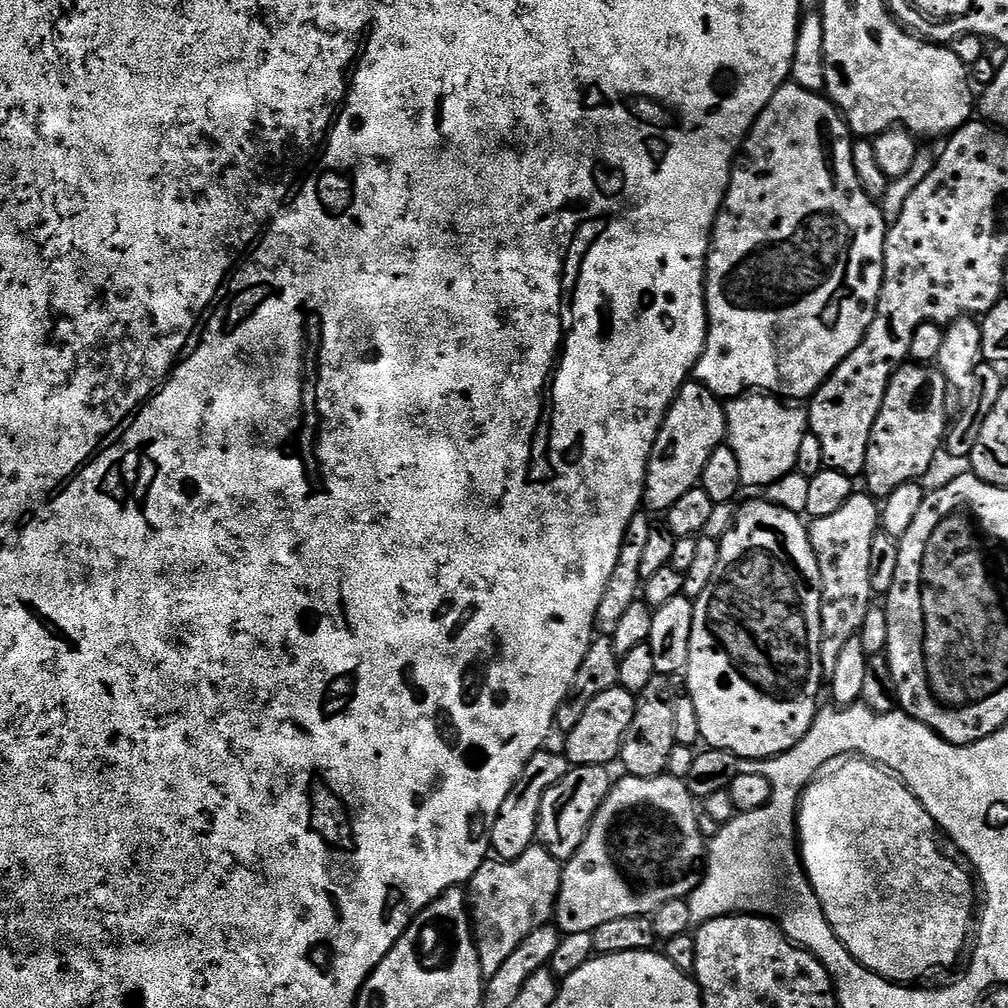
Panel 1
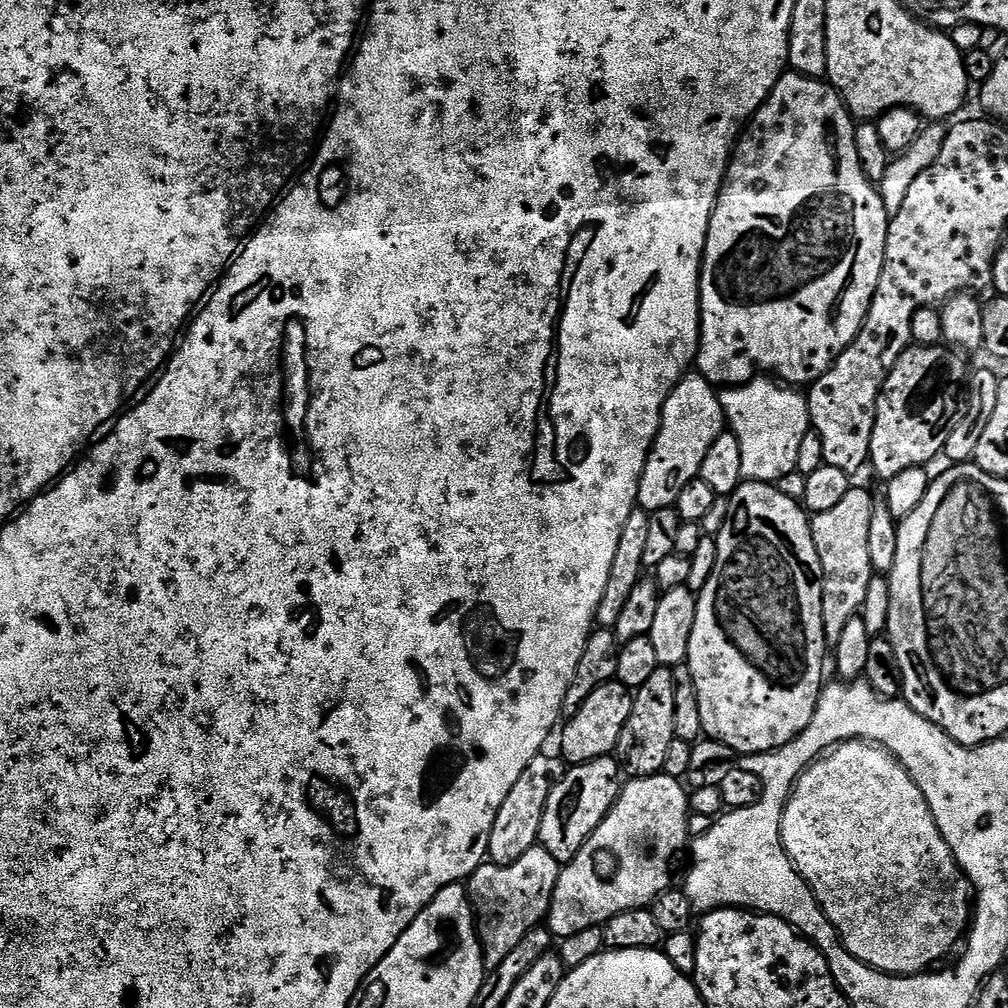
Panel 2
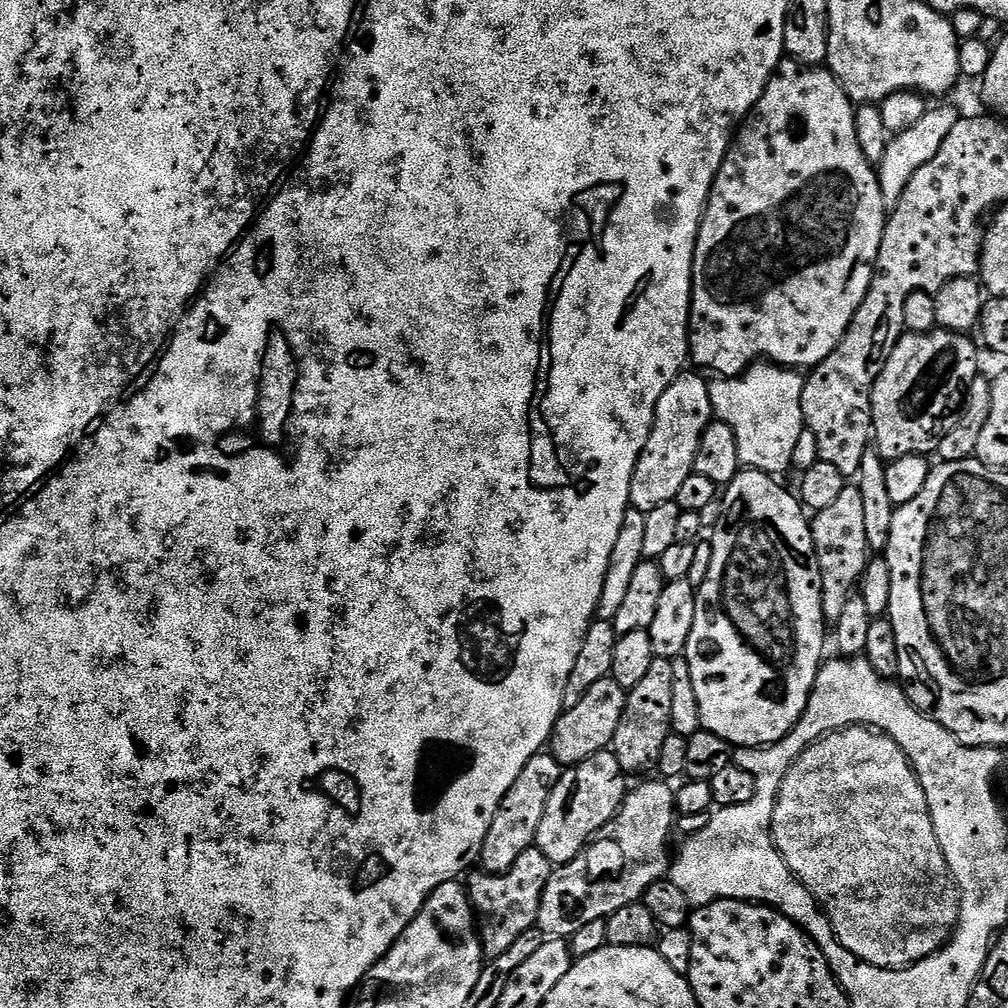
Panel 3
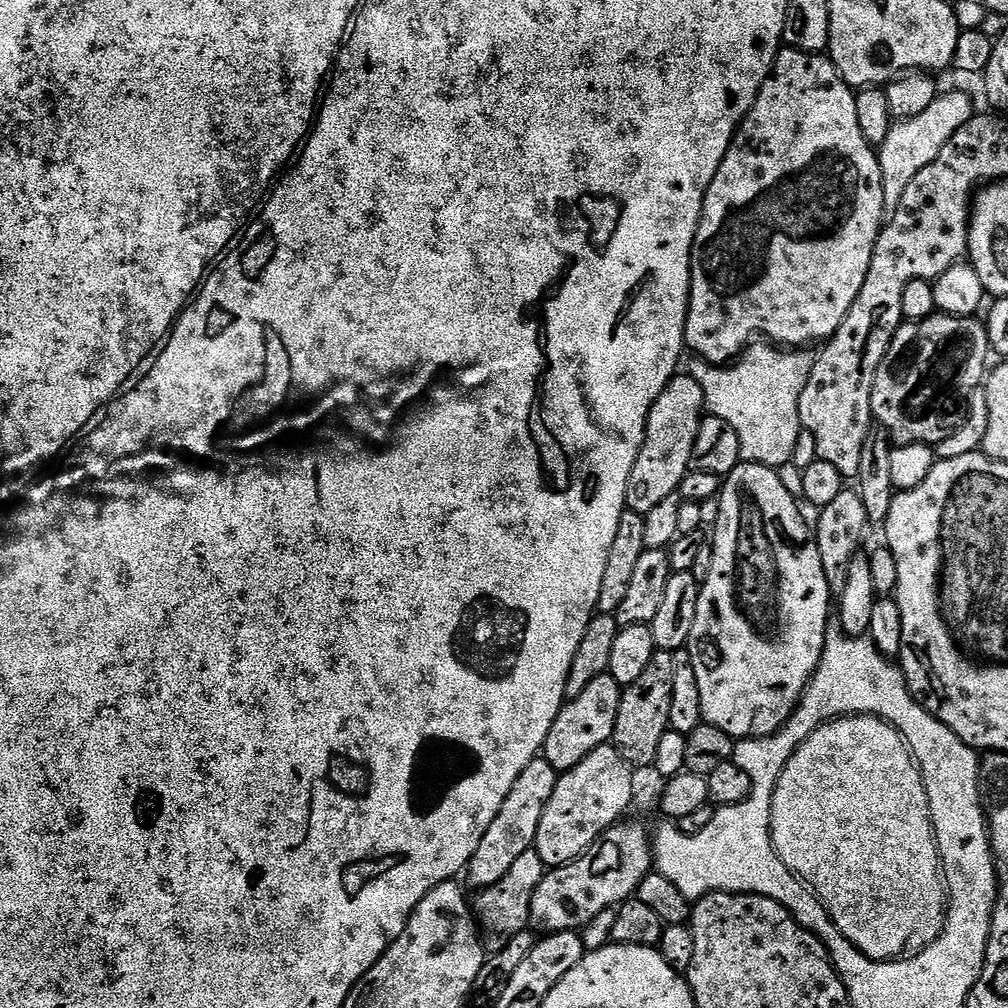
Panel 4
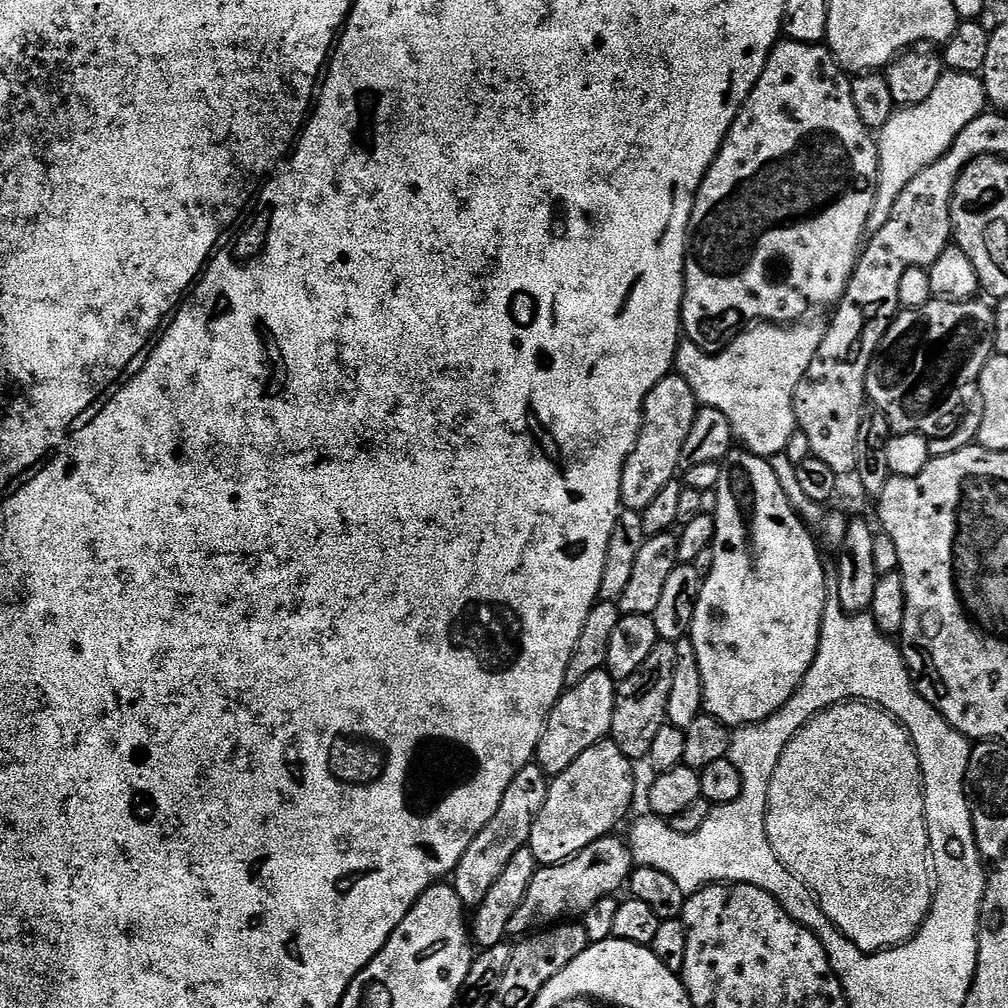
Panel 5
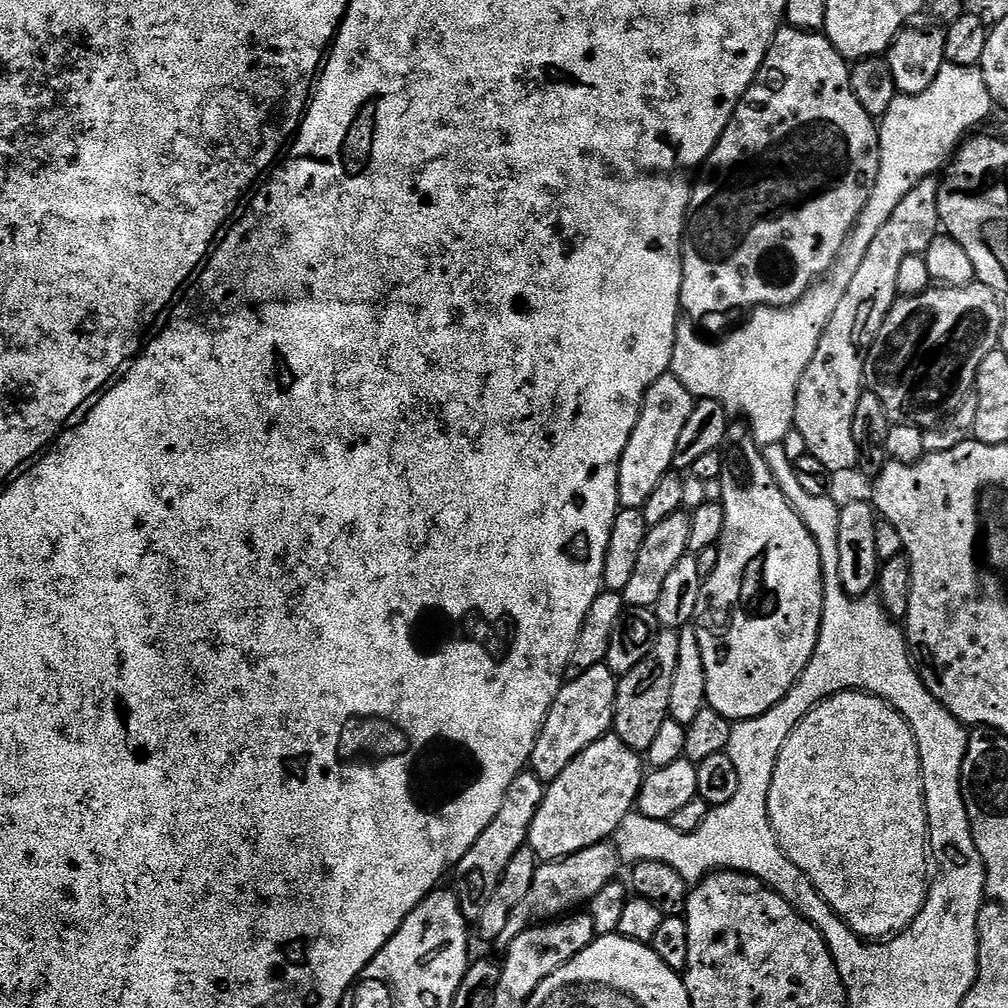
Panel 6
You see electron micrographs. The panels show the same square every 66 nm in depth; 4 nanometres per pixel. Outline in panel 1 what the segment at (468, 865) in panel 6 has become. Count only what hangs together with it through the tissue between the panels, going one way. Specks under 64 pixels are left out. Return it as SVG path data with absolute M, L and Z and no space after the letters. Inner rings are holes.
M541 750L530 758L524 773L518 778L518 782L506 794L506 802L502 802L502 810L498 810L498 818L494 822L492 831L491 851L502 860L517 860L526 850L530 850L538 840L536 827L540 821L540 807L542 798L559 782L570 767L567 756L559 751L548 752Z

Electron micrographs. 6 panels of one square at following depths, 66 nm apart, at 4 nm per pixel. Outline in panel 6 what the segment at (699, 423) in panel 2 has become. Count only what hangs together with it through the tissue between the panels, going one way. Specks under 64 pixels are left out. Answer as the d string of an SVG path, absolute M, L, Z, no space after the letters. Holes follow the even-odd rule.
M674 375L658 378L658 382L650 386L638 422L630 434L630 442L626 442L626 450L620 459L618 498L621 508L643 509L658 482L673 471L674 449L678 447L678 437L690 419L693 403L690 390L686 390Z

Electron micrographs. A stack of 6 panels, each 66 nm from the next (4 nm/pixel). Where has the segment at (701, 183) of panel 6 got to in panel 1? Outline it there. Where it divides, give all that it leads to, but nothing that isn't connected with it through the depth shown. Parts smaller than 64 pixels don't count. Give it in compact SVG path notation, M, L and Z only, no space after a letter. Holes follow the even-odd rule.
M791 82L780 87L774 94L774 98L770 98L766 110L762 110L762 114L758 114L758 118L752 124L752 129L744 137L736 162L732 165L732 177L728 183L728 192L724 196L724 203L720 212L716 215L716 225L712 227L712 242L708 246L708 269L704 271L704 305L708 307L708 337L704 343L702 354L696 363L694 380L695 383L701 384L701 386L706 390L710 390L718 398L735 398L745 394L760 393L771 394L777 398L783 398L788 402L807 401L828 381L832 371L862 342L862 338L866 334L866 330L876 313L876 303L880 297L882 282L884 281L884 237L886 235L886 221L881 205L877 201L870 199L866 194L866 190L862 190L862 186L858 182L858 174L854 170L854 158L852 157L853 139L854 136L848 127L848 121L841 116L840 109L828 99L827 95L819 92L811 92Z

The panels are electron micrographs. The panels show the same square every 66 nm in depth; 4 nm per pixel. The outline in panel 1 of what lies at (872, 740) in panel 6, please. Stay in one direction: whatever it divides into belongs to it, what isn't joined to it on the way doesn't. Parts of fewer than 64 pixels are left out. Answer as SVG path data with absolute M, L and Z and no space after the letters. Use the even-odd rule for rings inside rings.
M844 758L833 763L827 770L817 774L804 789L800 798L800 810L796 814L796 831L800 862L804 865L804 873L808 875L808 881L812 884L814 894L826 914L828 924L842 942L842 946L850 950L852 957L862 967L893 982L916 982L919 981L916 980L919 976L924 976L927 972L934 971L935 968L948 968L959 958L964 943L967 940L969 943L970 933L974 928L974 913L978 908L978 892L974 887L973 873L963 863L955 864L940 849L940 844L936 841L936 836L938 837L936 823L930 818L930 814L924 809L920 799L904 785L903 780L895 772L889 772L884 765L877 764L874 760L863 758Z

